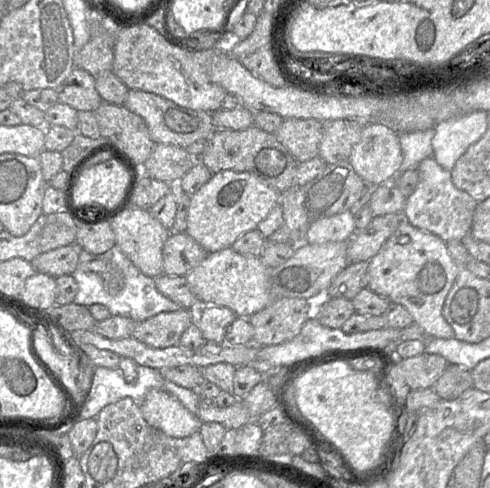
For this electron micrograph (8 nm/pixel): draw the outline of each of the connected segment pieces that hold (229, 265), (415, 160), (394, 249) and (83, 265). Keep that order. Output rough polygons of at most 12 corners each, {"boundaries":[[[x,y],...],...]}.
{"boundaries":[[[232,248],[185,275],[200,305],[251,317],[268,306],[267,267]],[[434,128],[400,132],[399,173],[432,156]],[[402,220],[368,261],[367,288],[428,335],[459,267],[443,240]],[[116,245],[82,249],[74,303],[142,322],[181,309]]]}

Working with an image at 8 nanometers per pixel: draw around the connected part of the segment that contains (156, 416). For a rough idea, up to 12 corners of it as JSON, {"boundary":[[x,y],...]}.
{"boundary":[[166,390],[139,404],[146,422],[170,437],[203,423]]}

